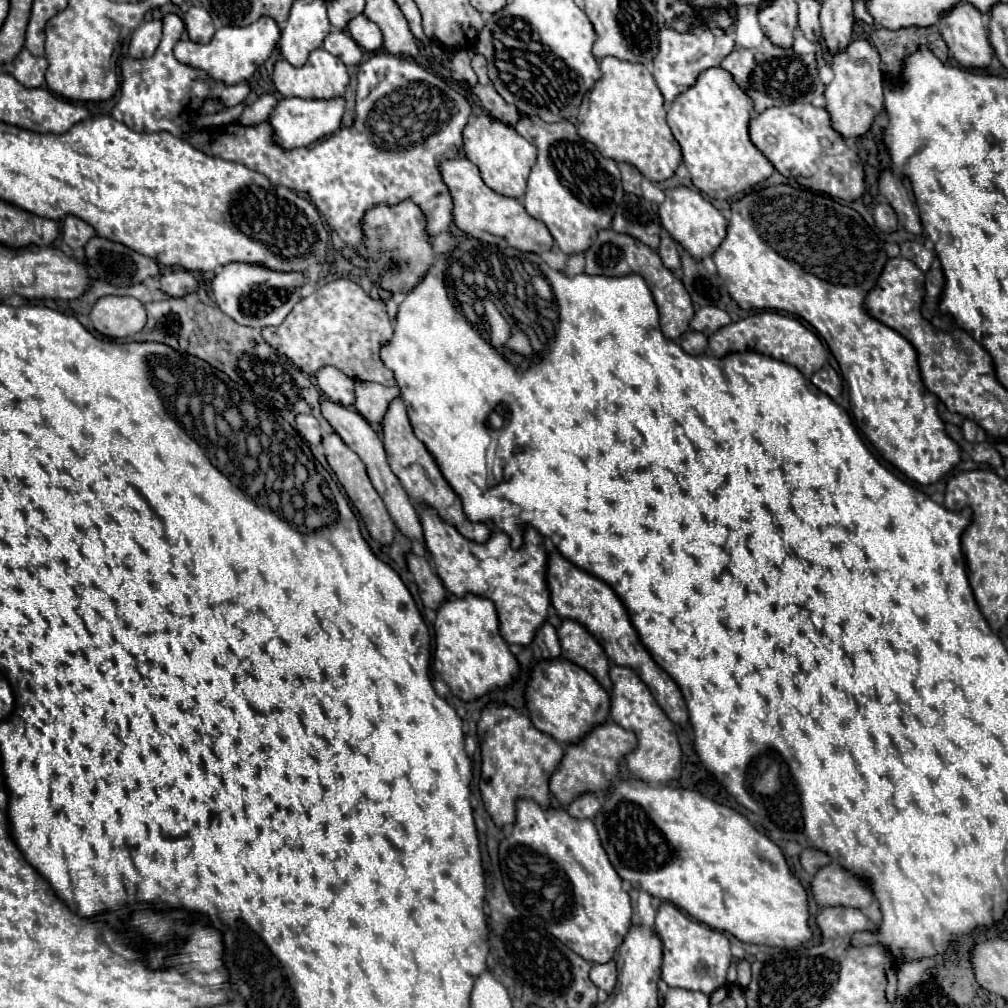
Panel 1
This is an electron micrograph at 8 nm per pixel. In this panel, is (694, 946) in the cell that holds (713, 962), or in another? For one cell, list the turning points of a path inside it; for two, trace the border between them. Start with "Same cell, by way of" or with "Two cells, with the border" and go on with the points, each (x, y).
Same cell, by way of (704, 947)

